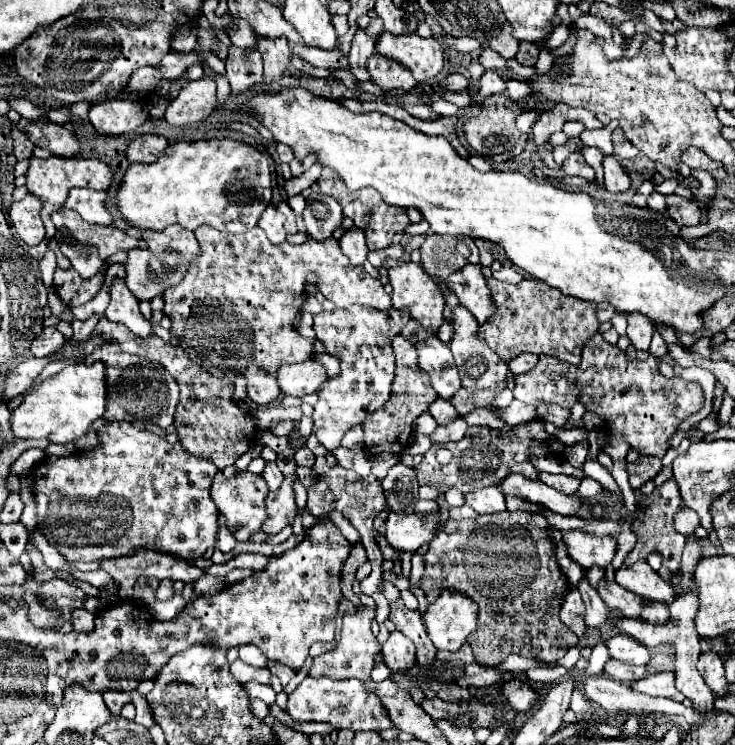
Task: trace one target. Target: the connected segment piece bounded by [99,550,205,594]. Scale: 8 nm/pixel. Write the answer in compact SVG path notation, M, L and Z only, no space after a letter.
M139 550L133 556L123 556L123 558L111 558L111 560L101 560L101 568L119 580L121 588L125 594L133 590L133 584L137 582L139 576L155 576L159 580L169 578L169 580L183 580L185 584L195 584L205 572L189 566L185 560L177 560L169 554L153 552L153 550Z

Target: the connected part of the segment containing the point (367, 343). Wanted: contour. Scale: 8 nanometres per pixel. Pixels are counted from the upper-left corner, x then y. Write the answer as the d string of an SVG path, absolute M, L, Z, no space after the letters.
M351 306L345 310L335 308L315 316L313 328L317 340L321 340L325 350L341 362L341 374L333 380L327 380L327 384L317 390L319 400L313 410L313 434L327 450L339 448L343 434L351 426L361 424L371 412L389 400L395 368L391 340L407 322L409 312L397 308L369 310L365 306Z

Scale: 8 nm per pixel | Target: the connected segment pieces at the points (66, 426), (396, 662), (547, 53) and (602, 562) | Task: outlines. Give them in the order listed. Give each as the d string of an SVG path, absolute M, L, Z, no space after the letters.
M101 362L75 364L63 368L59 374L33 386L29 394L23 396L21 404L11 410L11 432L17 438L47 438L55 444L73 442L89 432L93 420L101 418L107 404L105 388L105 366Z
M391 632L389 640L383 644L383 662L395 672L409 672L415 666L415 646L401 632Z
M541 48L539 50L539 57L535 67L537 67L538 74L545 74L548 72L554 63L554 58L552 56L551 50L547 48Z
M579 528L565 532L563 542L567 544L569 558L583 568L609 566L617 548L617 540L613 536L595 536Z

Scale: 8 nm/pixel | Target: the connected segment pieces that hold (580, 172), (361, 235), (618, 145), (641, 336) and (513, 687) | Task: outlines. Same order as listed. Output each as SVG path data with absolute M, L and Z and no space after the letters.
M581 152L571 154L571 156L565 160L563 170L565 170L567 174L575 174L575 176L581 176L581 178L585 178L585 180L593 180L593 178L595 178L593 168L583 160Z
M351 228L343 234L341 238L341 250L343 254L355 264L355 266L363 266L363 262L367 260L367 254L369 254L369 248L365 244L365 232L363 230L357 230L357 228Z
M619 128L613 132L613 144L615 144L615 152L613 154L617 158L635 158L639 154L639 150L623 136L623 132Z
M629 314L627 316L627 336L631 340L631 344L637 350L647 350L651 344L651 336L655 332L653 322L649 322L649 318L645 318L643 314Z
M511 680L511 682L503 684L501 694L505 694L509 698L509 706L517 712L525 712L537 702L537 694L521 680Z

